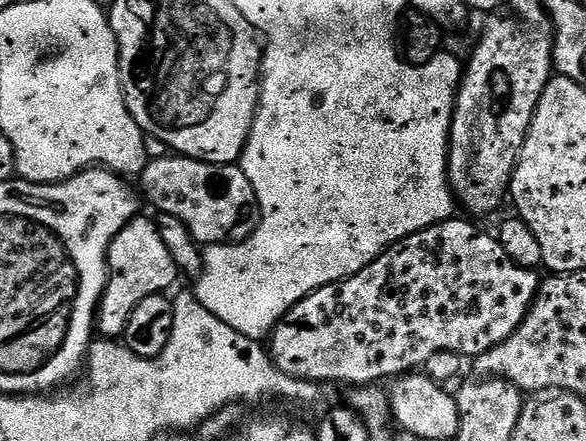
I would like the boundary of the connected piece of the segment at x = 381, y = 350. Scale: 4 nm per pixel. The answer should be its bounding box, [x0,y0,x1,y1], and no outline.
[269,219,541,387]

